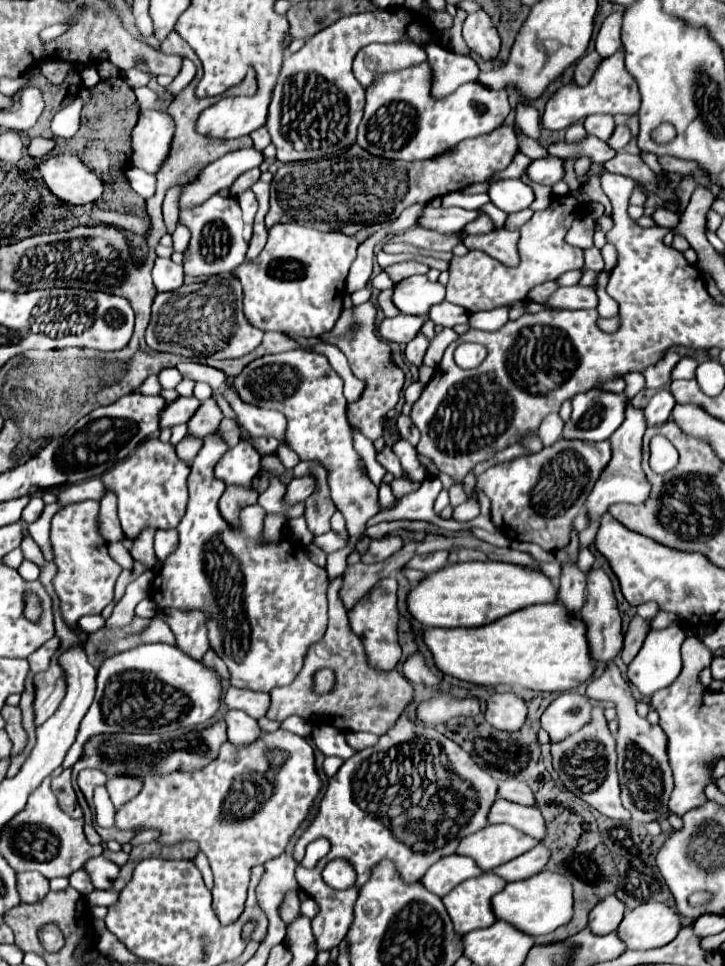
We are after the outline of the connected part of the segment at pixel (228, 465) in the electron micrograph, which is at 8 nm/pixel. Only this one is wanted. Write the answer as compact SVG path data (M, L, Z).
M239 442L217 462L215 478L225 482L225 486L249 488L259 470L261 470L261 458L257 450L247 442Z

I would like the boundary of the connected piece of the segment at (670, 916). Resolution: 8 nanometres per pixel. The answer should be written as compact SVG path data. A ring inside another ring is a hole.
M645 902L627 910L617 934L629 950L651 950L669 944L681 930L679 914L667 904Z

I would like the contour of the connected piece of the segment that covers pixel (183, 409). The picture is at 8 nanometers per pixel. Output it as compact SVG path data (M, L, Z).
M193 396L177 398L173 404L167 404L167 410L163 410L161 428L171 428L175 424L187 424L199 406L201 406L201 400L197 400Z

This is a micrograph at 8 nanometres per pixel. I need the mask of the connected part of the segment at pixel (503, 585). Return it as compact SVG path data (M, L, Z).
M461 562L447 564L419 582L407 598L409 612L423 626L477 628L533 604L559 602L557 584L539 570L507 562Z

